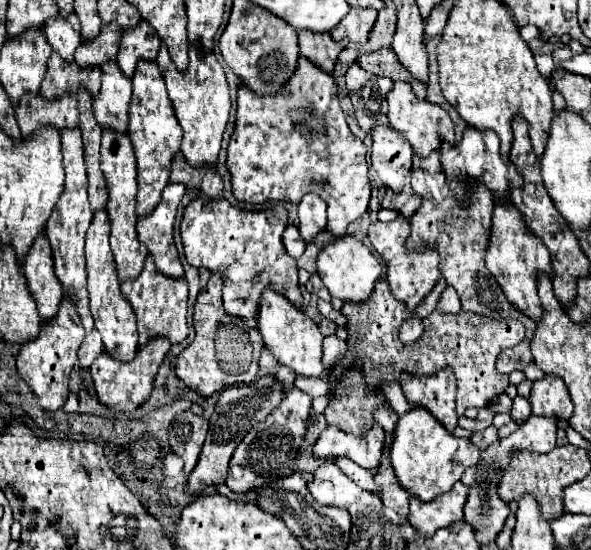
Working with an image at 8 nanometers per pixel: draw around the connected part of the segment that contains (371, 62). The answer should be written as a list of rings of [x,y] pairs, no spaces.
[[[378,50],[372,54],[362,54],[358,58],[358,66],[364,68],[366,72],[372,72],[374,76],[388,76],[390,80],[408,82],[420,100],[426,98],[426,84],[412,78],[410,72],[406,72],[406,68],[398,62],[398,58],[392,50]]]

